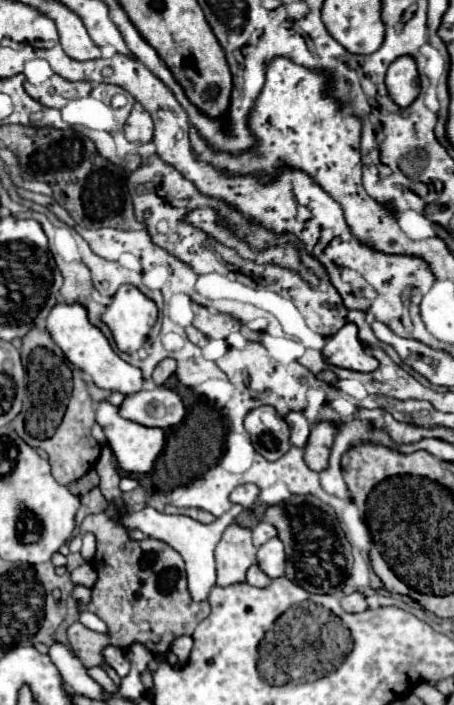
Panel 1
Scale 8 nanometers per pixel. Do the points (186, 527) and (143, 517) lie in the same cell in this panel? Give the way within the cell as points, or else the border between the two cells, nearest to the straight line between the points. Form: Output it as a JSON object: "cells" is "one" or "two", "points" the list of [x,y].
{"cells":"one","points":[[163,529]]}

